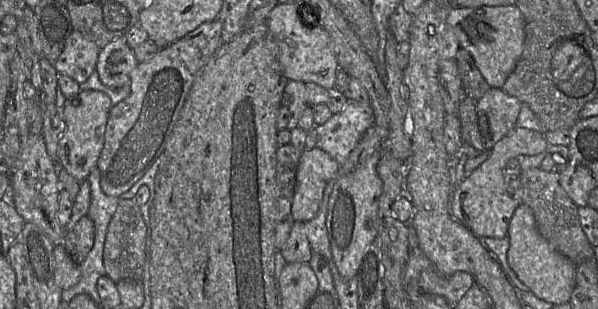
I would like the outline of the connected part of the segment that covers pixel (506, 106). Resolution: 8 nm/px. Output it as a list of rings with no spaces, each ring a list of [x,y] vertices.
[[[491,87],[484,96],[476,102],[475,120],[470,132],[471,145],[481,151],[492,150],[495,144],[516,128],[522,102],[508,95],[502,88]]]

